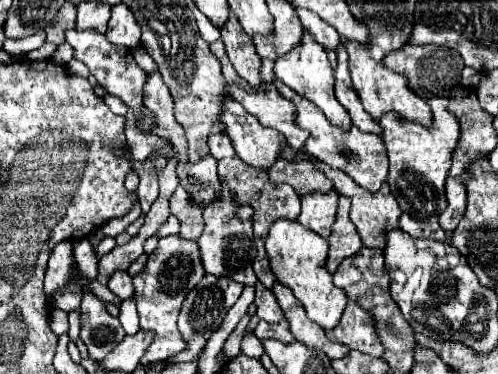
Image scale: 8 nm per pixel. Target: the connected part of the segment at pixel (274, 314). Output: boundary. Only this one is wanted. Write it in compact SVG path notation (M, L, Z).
M261 283L255 285L255 305L257 305L259 319L263 319L267 323L281 323L285 319L273 291L265 289Z

